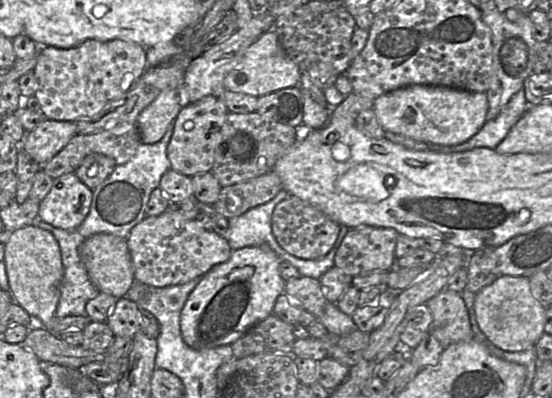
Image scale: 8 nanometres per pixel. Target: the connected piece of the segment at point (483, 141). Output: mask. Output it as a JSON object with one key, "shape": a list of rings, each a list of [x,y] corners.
{"shape":[[[521,89],[511,97],[496,118],[487,120],[483,127],[469,140],[450,146],[429,144],[429,151],[455,153],[479,147],[495,149],[526,112],[528,106],[530,105],[525,98],[524,90]]]}

